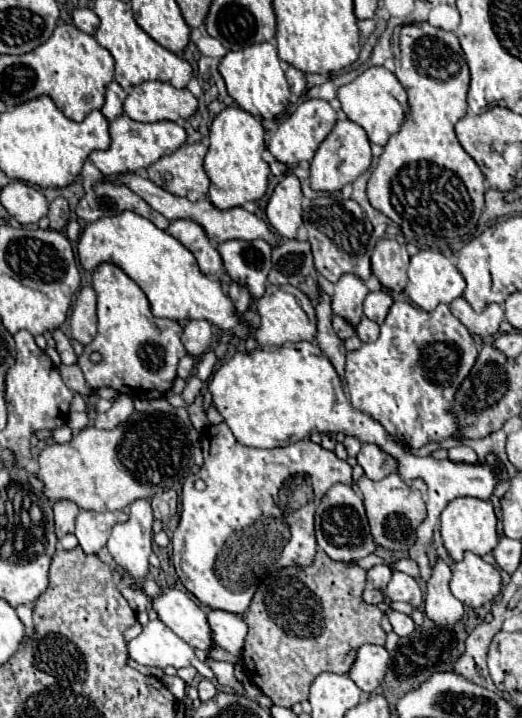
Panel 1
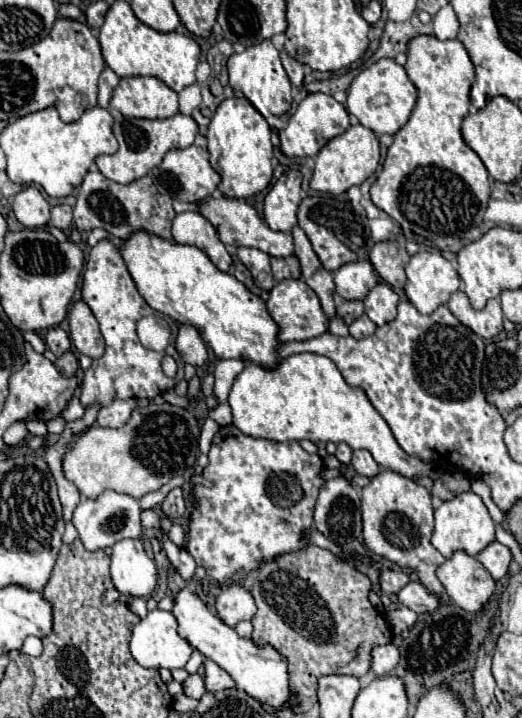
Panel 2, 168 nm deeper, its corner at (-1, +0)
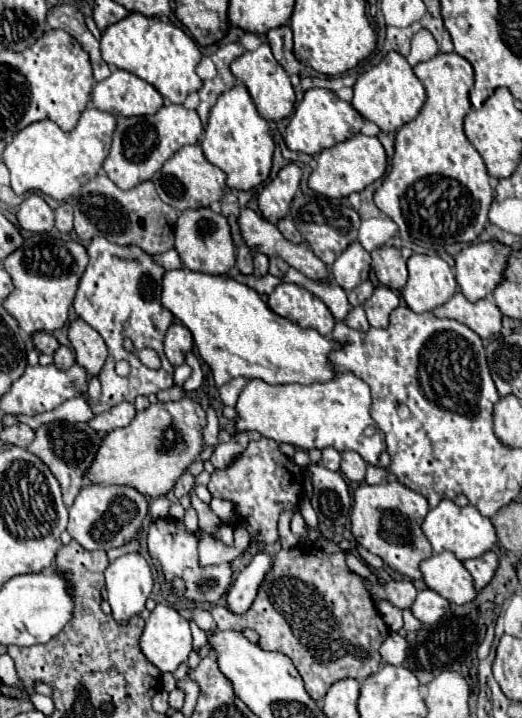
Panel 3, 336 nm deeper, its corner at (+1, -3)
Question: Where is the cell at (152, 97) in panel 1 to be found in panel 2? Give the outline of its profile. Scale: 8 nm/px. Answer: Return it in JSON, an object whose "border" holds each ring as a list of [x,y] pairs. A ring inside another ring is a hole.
{"border":[[[129,76],[119,80],[109,106],[129,118],[169,118],[179,112],[179,98],[159,78]]]}

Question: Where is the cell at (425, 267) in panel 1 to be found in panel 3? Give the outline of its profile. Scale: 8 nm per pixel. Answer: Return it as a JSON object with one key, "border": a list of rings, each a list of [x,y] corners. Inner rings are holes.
{"border":[[[411,255],[407,259],[409,281],[401,295],[415,313],[433,311],[447,303],[457,291],[457,281],[451,267],[441,257]]]}

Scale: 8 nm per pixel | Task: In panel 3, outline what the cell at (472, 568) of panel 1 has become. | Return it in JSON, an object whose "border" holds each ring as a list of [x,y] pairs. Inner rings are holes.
{"border":[[[443,551],[425,559],[421,563],[421,571],[425,585],[443,595],[447,601],[455,605],[475,601],[477,589],[473,587],[473,577],[451,551]]]}

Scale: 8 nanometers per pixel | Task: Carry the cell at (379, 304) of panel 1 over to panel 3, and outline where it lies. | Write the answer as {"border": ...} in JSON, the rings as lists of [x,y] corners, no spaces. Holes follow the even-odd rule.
{"border":[[[375,287],[373,295],[365,301],[365,313],[371,323],[371,327],[387,327],[391,311],[399,305],[397,293],[393,293],[389,287]]]}

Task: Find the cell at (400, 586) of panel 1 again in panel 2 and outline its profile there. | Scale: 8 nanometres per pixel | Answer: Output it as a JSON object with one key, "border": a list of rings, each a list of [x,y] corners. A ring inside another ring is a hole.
{"border":[[[411,582],[407,584],[407,588],[403,588],[403,592],[399,592],[399,602],[407,608],[411,608],[417,614],[425,614],[425,612],[435,612],[441,606],[441,598],[431,594],[421,582]]]}

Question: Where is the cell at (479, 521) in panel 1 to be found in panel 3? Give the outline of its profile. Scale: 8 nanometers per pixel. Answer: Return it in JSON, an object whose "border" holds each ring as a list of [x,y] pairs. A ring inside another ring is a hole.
{"border":[[[443,499],[435,509],[431,509],[421,525],[425,537],[429,539],[431,547],[435,553],[441,553],[441,551],[451,551],[455,553],[455,557],[459,561],[467,561],[467,559],[475,559],[479,555],[483,555],[485,551],[489,551],[497,537],[495,537],[495,529],[493,529],[493,523],[483,517],[477,507],[473,505],[465,505],[465,507],[459,507],[455,505],[453,501],[449,499]]]}

